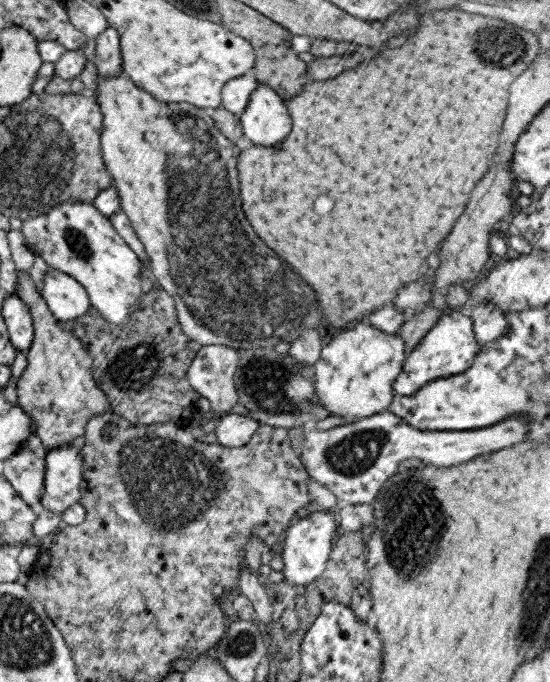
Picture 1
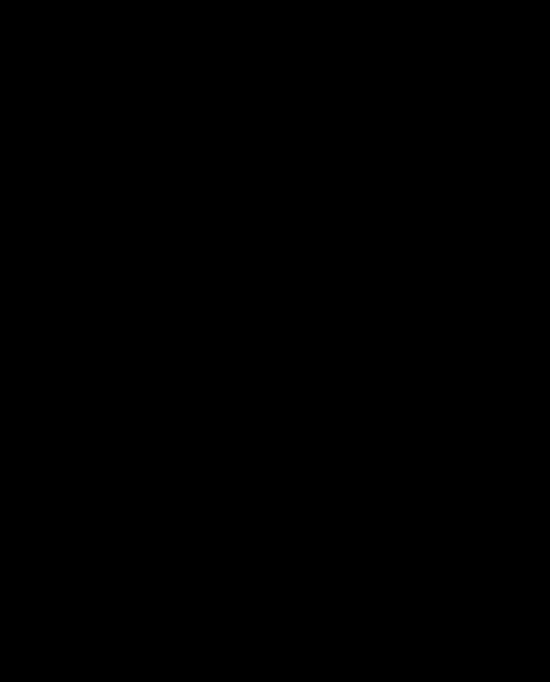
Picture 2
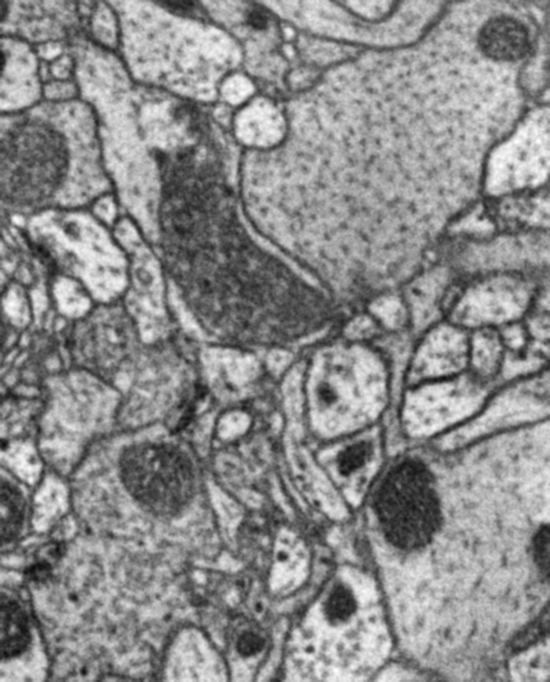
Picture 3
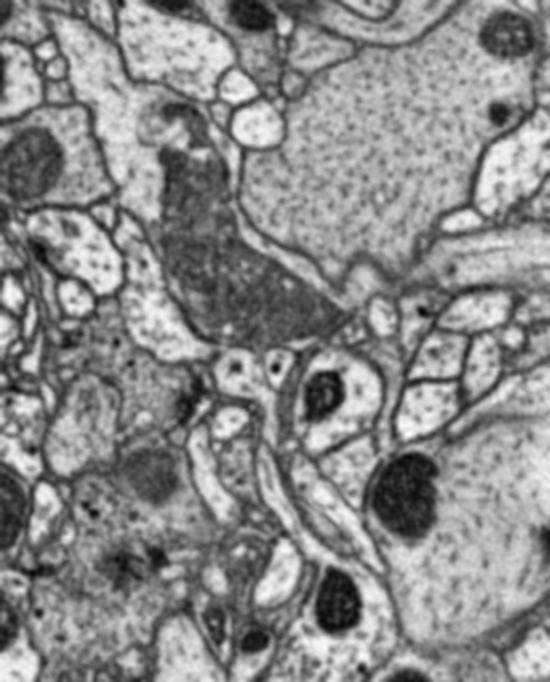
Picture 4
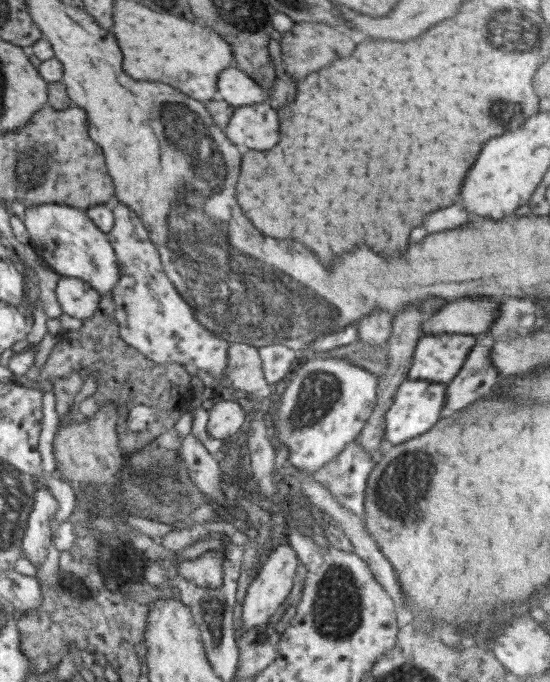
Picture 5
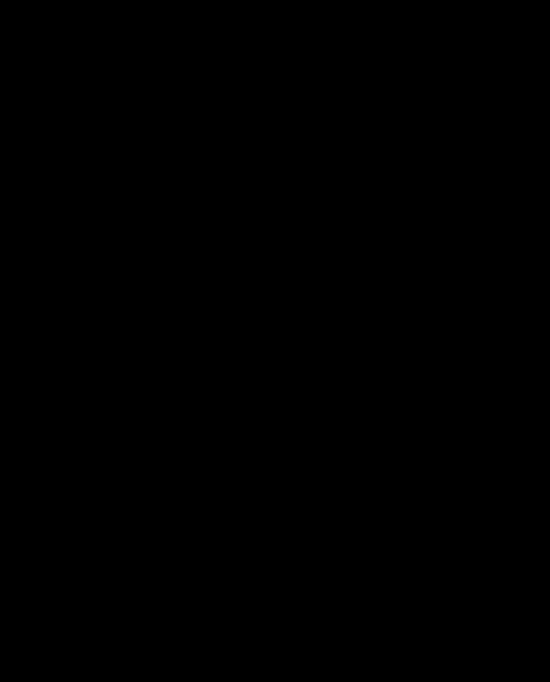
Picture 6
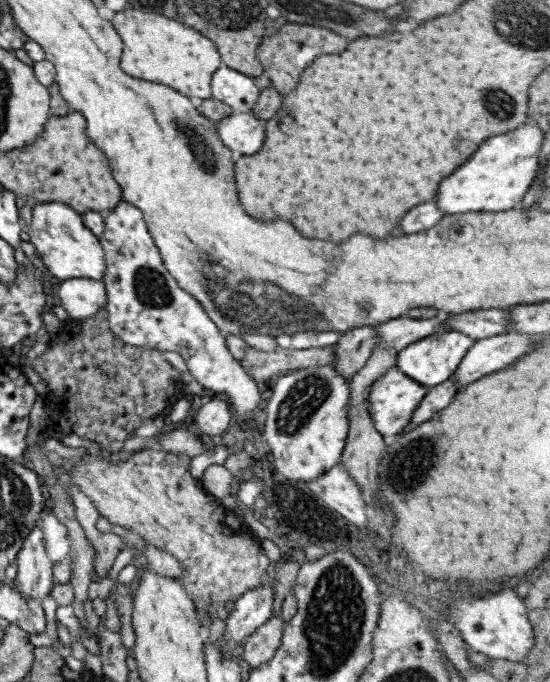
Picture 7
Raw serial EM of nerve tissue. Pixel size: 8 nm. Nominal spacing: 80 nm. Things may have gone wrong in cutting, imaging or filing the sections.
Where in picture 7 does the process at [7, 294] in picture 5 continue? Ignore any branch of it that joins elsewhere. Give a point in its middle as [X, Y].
[0, 255]

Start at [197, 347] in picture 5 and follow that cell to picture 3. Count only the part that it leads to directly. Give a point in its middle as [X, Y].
[146, 303]

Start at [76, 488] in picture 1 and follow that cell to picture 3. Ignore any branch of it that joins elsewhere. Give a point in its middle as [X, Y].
[51, 500]

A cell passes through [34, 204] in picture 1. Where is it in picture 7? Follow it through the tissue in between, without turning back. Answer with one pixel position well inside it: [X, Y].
[62, 167]

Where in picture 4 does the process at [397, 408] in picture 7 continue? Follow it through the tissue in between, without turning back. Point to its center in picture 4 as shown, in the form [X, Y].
[425, 408]

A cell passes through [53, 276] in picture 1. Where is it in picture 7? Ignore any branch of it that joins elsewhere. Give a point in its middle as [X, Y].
[81, 298]

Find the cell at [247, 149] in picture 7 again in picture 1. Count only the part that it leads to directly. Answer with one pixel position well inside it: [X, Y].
[266, 121]

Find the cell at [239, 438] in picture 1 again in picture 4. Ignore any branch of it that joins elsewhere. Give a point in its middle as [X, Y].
[228, 422]

